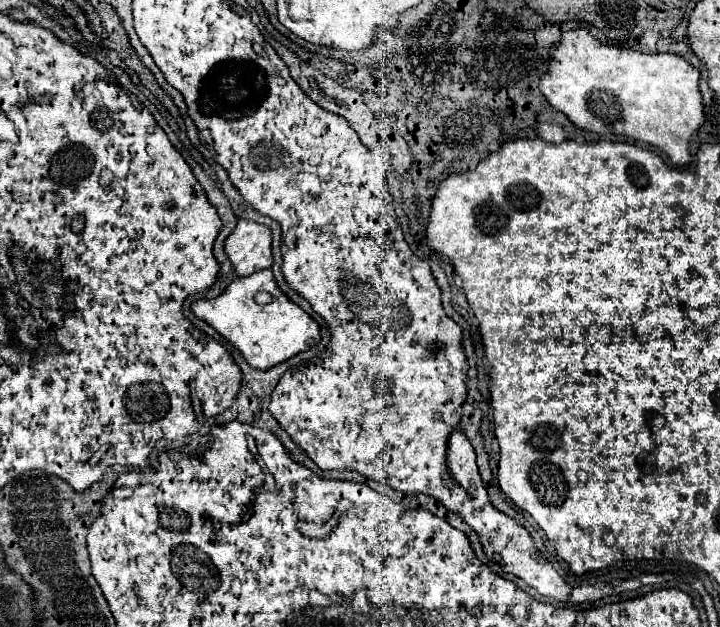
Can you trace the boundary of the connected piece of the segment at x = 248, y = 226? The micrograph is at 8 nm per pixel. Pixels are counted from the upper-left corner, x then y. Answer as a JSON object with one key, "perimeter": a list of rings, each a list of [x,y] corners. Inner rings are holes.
{"perimeter":[[[238,220],[236,228],[224,242],[224,252],[238,276],[250,276],[272,266],[272,236],[270,228]]]}

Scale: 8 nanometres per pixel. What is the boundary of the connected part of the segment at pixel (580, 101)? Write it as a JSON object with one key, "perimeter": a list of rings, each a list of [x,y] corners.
{"perimeter":[[[576,28],[564,32],[560,42],[552,46],[548,70],[540,78],[540,92],[556,110],[564,112],[574,126],[596,134],[630,136],[638,142],[660,148],[672,164],[684,166],[692,160],[688,140],[704,122],[698,76],[698,70],[676,54],[644,54],[630,48],[604,46],[586,28]]]}

